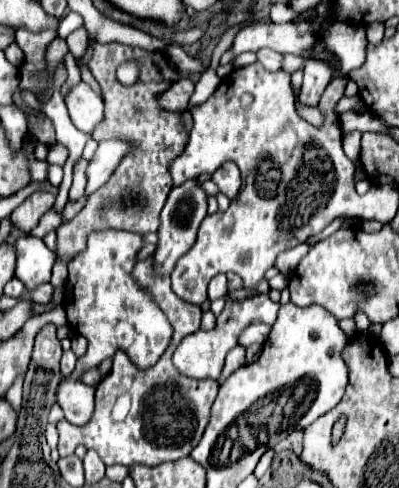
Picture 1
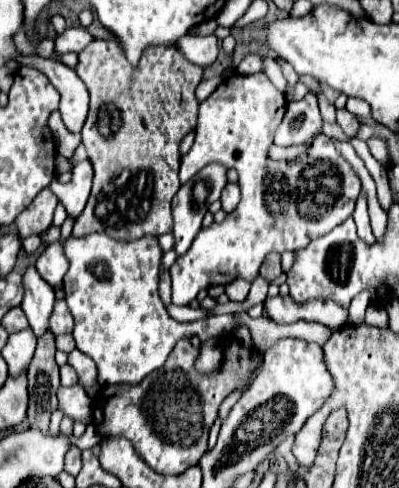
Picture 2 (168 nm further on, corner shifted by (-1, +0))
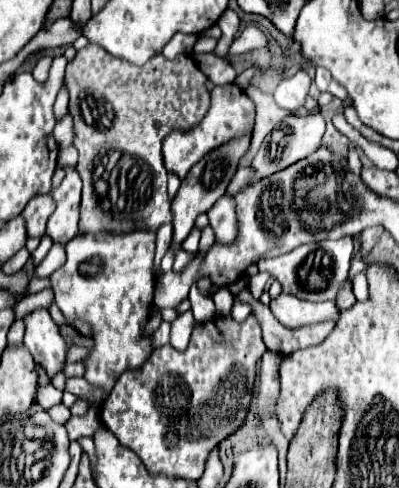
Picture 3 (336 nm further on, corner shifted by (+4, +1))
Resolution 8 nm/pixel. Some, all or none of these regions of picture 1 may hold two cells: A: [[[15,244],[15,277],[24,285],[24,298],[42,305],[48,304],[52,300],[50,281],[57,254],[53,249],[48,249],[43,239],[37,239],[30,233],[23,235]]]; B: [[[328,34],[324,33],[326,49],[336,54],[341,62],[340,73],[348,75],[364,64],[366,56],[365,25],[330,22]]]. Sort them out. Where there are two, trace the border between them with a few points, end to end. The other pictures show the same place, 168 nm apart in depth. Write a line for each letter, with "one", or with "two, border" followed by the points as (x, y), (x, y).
A: two, border (49, 283), (43, 283), (33, 290), (25, 291)
B: one

